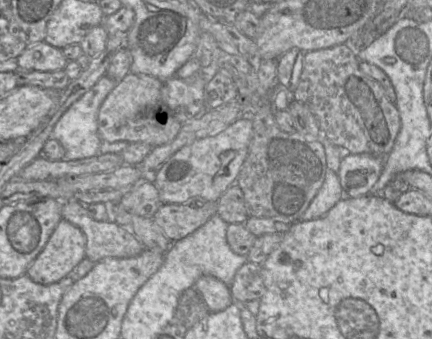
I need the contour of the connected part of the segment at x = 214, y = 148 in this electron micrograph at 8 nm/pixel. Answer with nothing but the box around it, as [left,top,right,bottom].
[153,116,252,204]

